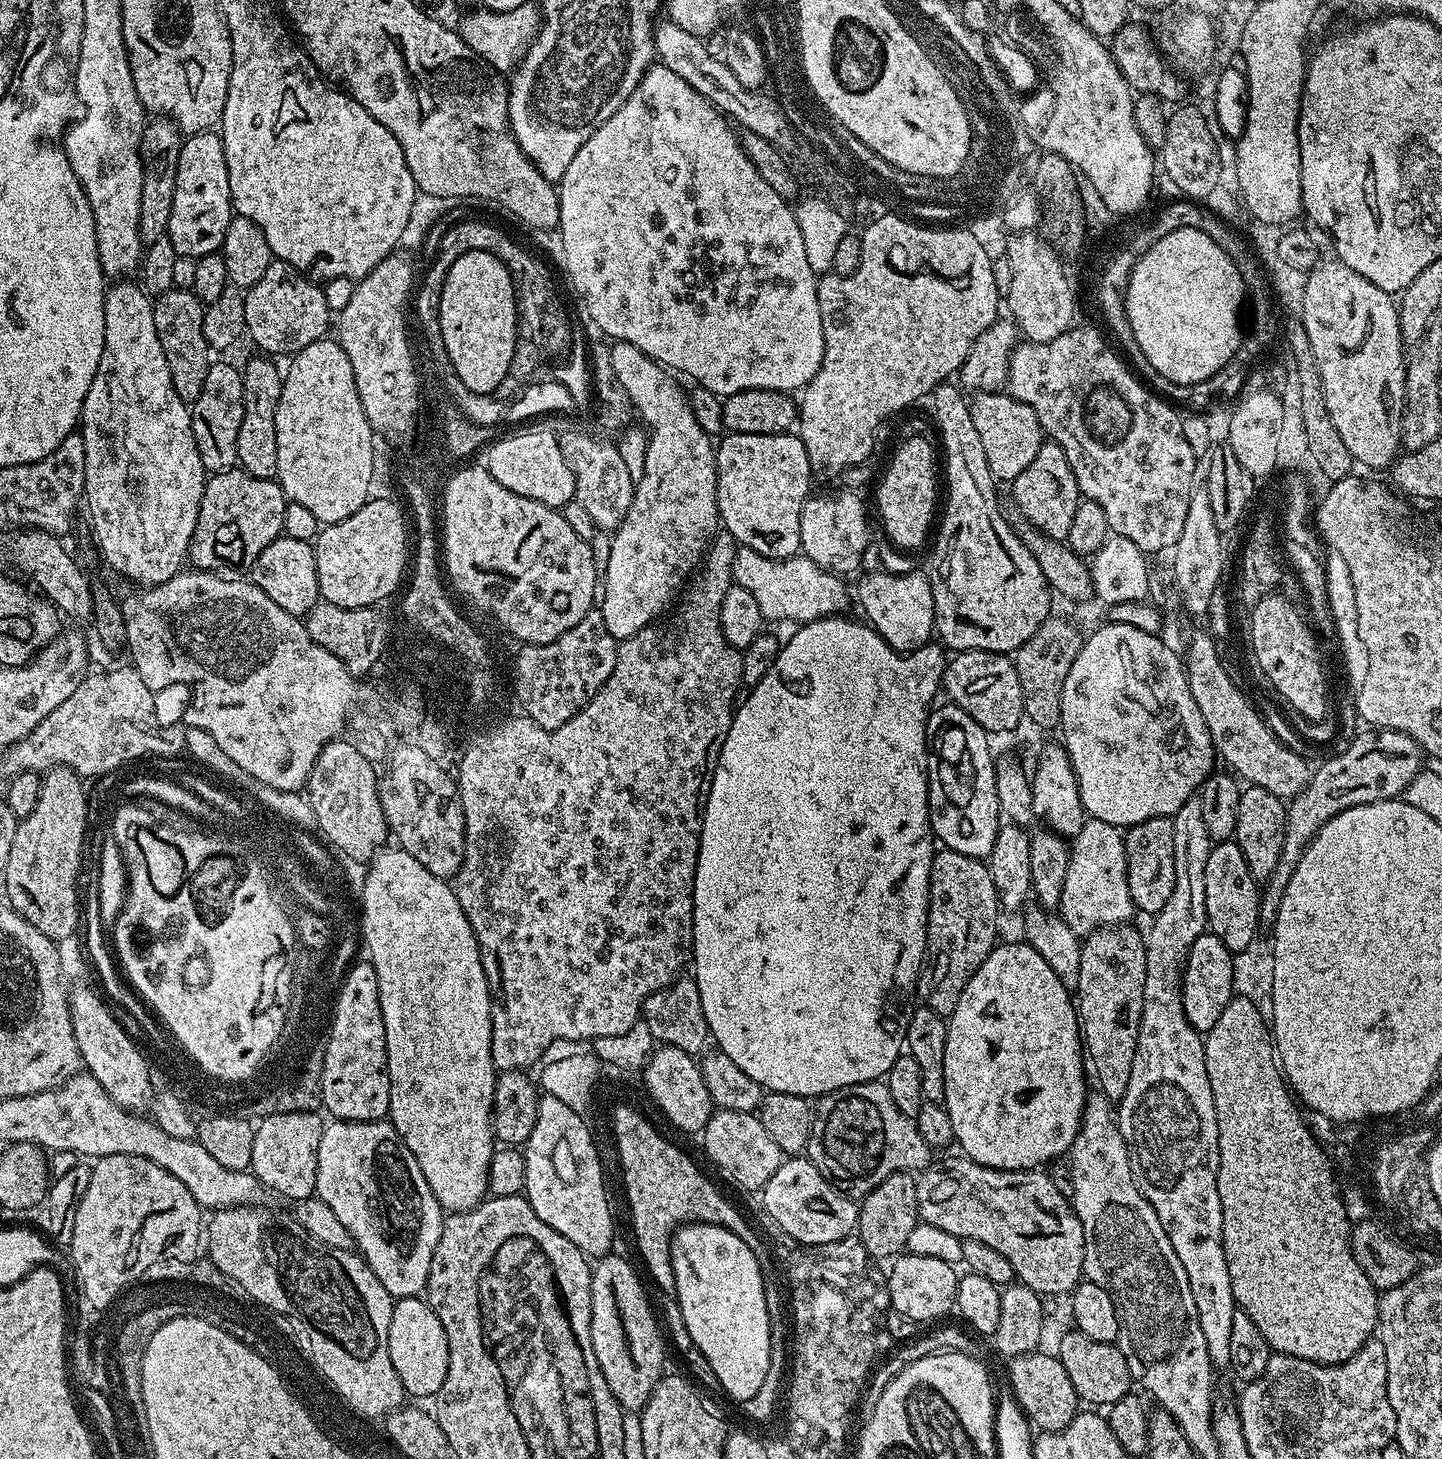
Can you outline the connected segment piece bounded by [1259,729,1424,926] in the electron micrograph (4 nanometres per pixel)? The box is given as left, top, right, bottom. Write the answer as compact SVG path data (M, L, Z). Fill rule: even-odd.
M1388 729L1364 730L1342 752L1322 763L1311 773L1307 786L1287 805L1286 834L1283 836L1282 852L1270 878L1261 887L1259 918L1261 925L1275 923L1282 897L1286 892L1294 870L1301 861L1310 842L1320 832L1322 826L1358 805L1368 805L1375 801L1399 797L1406 785L1422 770L1424 758L1419 744L1408 735Z

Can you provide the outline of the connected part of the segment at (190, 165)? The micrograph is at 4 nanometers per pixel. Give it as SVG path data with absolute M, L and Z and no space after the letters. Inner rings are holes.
M219 131L193 132L180 146L174 178L174 202L170 206L170 222L166 237L173 243L177 256L210 256L223 249L226 226L230 226L233 215L230 182L226 174L226 152Z

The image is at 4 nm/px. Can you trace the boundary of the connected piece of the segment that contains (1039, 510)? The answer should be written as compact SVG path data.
M1046 442L1038 450L1038 455L1034 457L1034 462L1018 474L1018 478L1011 481L1012 500L1016 503L1016 508L1020 511L1019 515L1027 520L1032 527L1038 529L1043 536L1049 536L1055 540L1067 541L1070 522L1074 522L1074 514L1078 510L1081 502L1080 487L1074 478L1074 470L1070 470L1070 462L1066 462L1066 453L1063 452L1062 446Z

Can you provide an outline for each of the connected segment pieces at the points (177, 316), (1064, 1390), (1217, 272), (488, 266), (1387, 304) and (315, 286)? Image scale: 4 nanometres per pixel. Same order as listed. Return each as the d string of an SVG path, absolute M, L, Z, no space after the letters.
M186 288L169 289L155 297L152 309L154 310L154 330L158 330L158 342L162 342L162 354L166 354L166 366L170 366L170 382L174 382L174 390L178 390L178 398L191 406L202 394L202 385L206 383L206 370L210 363L210 349L206 342L206 334L202 334L202 318L206 305L201 302L196 293Z
M1044 1350L1027 1352L1025 1356L1011 1357L1008 1368L1008 1380L1012 1383L1012 1392L1020 1403L1020 1408L1037 1424L1040 1432L1057 1432L1076 1417L1082 1401L1076 1395L1074 1385L1062 1366L1059 1355L1047 1356Z
M1184 228L1171 231L1166 238L1161 238L1154 242L1154 246L1150 247L1150 250L1146 250L1145 253L1135 257L1132 272L1128 276L1128 287L1124 289L1124 312L1129 318L1134 338L1138 340L1138 344L1142 348L1142 352L1146 354L1146 359L1150 362L1150 365L1158 370L1162 377L1168 378L1170 382L1189 385L1200 383L1204 379L1210 378L1212 374L1217 373L1218 370L1222 369L1222 366L1230 362L1230 358L1238 350L1242 339L1242 331L1240 332L1240 303L1243 305L1245 300L1246 289L1242 282L1242 274L1238 270L1238 266L1234 266L1230 254L1226 254L1226 250L1222 250L1222 246L1218 246L1218 242L1214 242L1214 238L1210 238L1210 234L1202 234L1202 230Z
M474 250L462 254L454 262L454 266L450 266L445 284L442 286L439 323L440 341L444 343L446 354L453 363L453 370L463 385L477 394L495 393L496 387L506 378L511 360L514 358L517 326L516 291L506 266L498 257L482 250Z
M1338 258L1331 259L1321 259L1303 277L1303 280L1305 279L1304 293L1300 296L1298 317L1305 326L1306 335L1314 352L1314 358L1317 360L1318 373L1321 375L1322 390L1325 394L1326 408L1329 411L1330 420L1337 431L1336 439L1342 439L1343 445L1346 446L1357 465L1365 464L1368 468L1383 468L1384 470L1396 460L1402 448L1400 431L1402 430L1403 398L1406 394L1407 370L1405 368L1406 345L1400 333L1400 313L1393 297L1389 293L1383 292L1378 286L1374 286L1374 282L1362 278L1362 274L1358 274L1358 270L1350 270L1350 266L1346 266Z
M273 259L266 274L244 292L244 305L247 339L252 339L261 353L288 358L329 335L330 313L323 287L281 260Z

